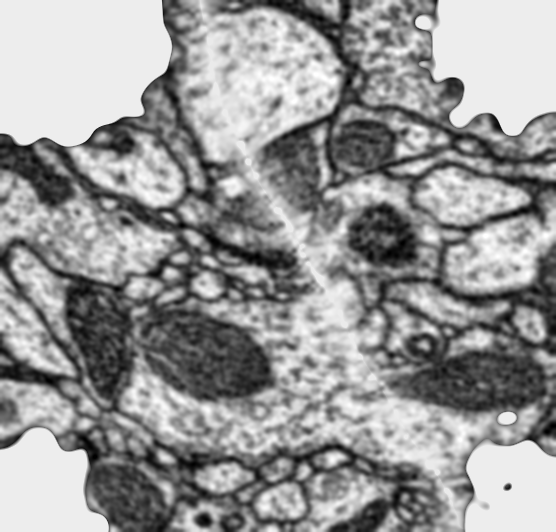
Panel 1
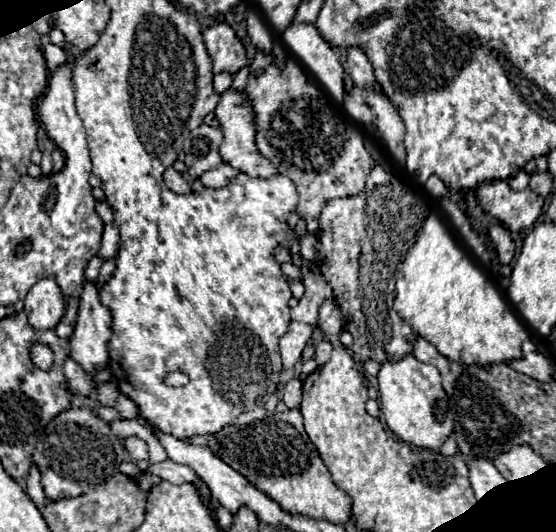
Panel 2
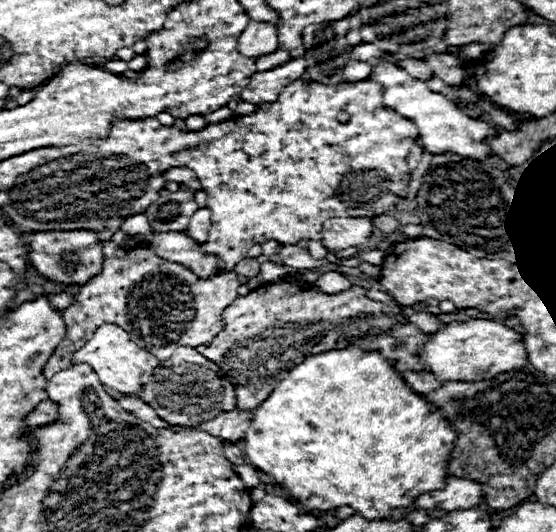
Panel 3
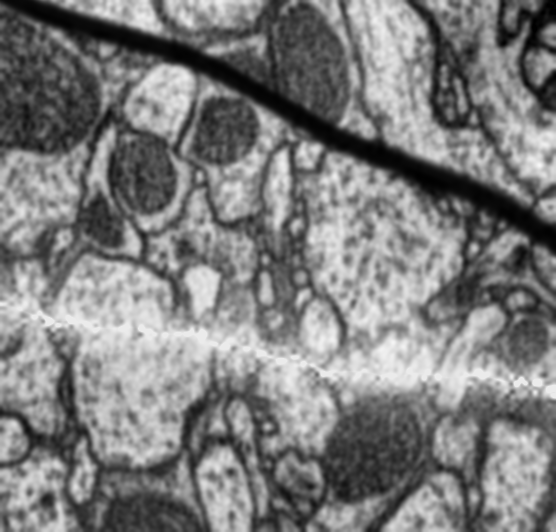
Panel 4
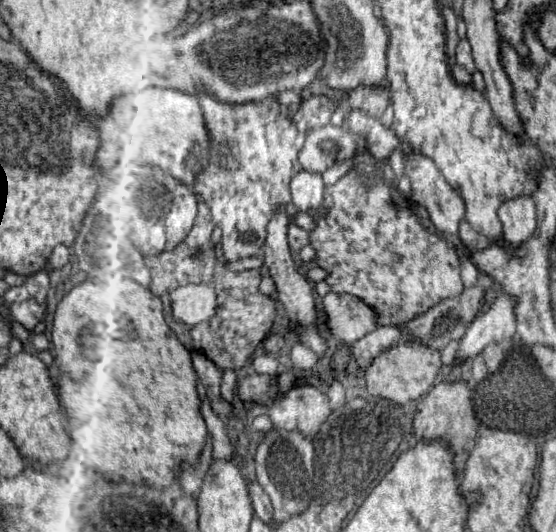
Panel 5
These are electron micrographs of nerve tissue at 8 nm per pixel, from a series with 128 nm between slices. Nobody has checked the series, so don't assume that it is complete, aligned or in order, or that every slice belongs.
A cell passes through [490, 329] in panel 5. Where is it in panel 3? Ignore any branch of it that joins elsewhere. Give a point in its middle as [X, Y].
[444, 128]

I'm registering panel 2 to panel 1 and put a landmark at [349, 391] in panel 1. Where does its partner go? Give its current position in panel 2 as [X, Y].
[166, 215]

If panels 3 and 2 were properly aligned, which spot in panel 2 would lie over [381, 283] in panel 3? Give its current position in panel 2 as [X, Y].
[338, 360]

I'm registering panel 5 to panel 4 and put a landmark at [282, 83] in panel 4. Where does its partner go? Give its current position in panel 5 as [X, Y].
[312, 46]

